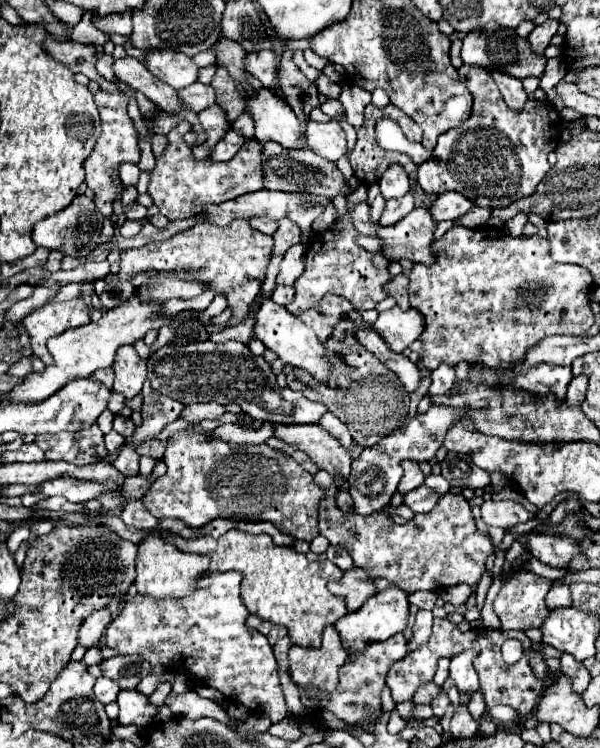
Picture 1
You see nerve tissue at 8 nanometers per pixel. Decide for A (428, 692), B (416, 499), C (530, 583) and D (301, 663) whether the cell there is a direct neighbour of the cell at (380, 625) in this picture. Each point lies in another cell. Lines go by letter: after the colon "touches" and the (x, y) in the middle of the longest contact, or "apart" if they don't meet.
A: apart
B: apart
C: apart
D: touches (341, 639)

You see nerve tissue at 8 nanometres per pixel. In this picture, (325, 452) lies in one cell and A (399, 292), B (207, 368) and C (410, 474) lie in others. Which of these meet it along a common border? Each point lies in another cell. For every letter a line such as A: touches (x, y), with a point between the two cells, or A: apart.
A: apart
B: touches (297, 424)
C: apart

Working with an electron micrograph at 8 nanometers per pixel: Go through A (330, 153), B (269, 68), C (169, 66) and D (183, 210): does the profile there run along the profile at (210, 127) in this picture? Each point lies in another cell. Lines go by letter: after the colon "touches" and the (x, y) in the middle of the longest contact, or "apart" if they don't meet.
A: apart
B: apart
C: apart
D: touches (195, 157)

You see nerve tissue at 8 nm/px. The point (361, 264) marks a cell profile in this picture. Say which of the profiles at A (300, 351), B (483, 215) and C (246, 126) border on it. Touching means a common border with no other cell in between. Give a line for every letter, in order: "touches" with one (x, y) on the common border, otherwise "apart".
A: touches (290, 313)
B: apart
C: apart

